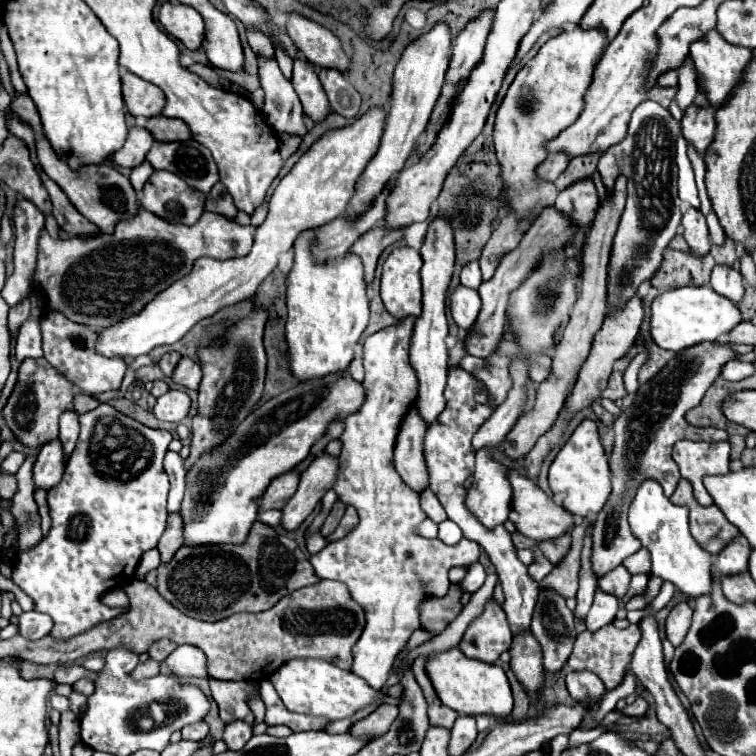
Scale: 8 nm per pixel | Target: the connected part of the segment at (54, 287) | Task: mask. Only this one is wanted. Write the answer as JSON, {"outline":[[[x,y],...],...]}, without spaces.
{"outline":[[[139,204],[139,210],[133,218],[125,218],[117,222],[117,228],[111,234],[99,232],[93,238],[67,238],[67,240],[53,240],[47,230],[39,236],[39,254],[37,254],[37,270],[35,280],[37,286],[43,290],[47,304],[61,310],[73,322],[85,324],[93,330],[105,330],[113,326],[113,322],[121,322],[121,318],[129,318],[143,310],[147,302],[151,302],[161,290],[189,274],[195,258],[235,258],[245,256],[251,250],[253,236],[257,226],[243,226],[235,220],[229,220],[221,214],[203,212],[201,218],[193,226],[181,226],[173,222],[165,222],[157,214],[145,210]]]}

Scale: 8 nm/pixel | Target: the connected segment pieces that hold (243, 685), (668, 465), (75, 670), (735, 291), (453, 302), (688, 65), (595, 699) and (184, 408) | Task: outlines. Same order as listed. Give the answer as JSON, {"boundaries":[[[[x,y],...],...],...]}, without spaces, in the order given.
{"boundaries":[[[[209,678],[211,696],[219,706],[219,714],[225,724],[233,720],[245,720],[249,724],[255,722],[255,716],[249,708],[249,698],[255,694],[257,684],[249,682],[231,682],[231,680],[217,680]]],[[[701,342],[679,352],[653,380],[639,386],[633,404],[615,420],[615,450],[609,462],[613,466],[613,492],[593,524],[593,572],[597,572],[597,580],[641,548],[627,524],[627,508],[637,484],[643,478],[653,478],[663,486],[665,494],[673,494],[677,488],[679,466],[671,458],[673,444],[679,440],[721,442],[729,438],[727,430],[693,428],[685,422],[685,412],[689,410],[689,398],[703,398],[707,388],[719,378],[721,366],[731,358],[735,358],[735,352],[719,342]]],[[[75,664],[75,666],[61,666],[61,668],[57,668],[57,672],[55,672],[55,682],[67,682],[67,684],[73,684],[73,682],[77,682],[77,680],[81,680],[81,678],[89,678],[89,680],[97,680],[97,672],[93,672],[93,670],[85,670],[83,666],[79,666],[79,664]]],[[[717,264],[713,268],[713,274],[711,274],[711,288],[729,298],[731,302],[739,302],[743,298],[743,278],[741,278],[741,272],[735,270],[733,266],[725,266],[725,264]]],[[[459,286],[451,296],[449,296],[449,310],[455,320],[455,324],[461,330],[471,330],[477,322],[477,314],[481,310],[481,298],[477,290]]],[[[691,54],[685,56],[683,66],[679,68],[679,92],[677,92],[677,102],[681,110],[685,110],[693,98],[697,96],[697,82],[695,82],[695,70],[693,70],[693,60]]],[[[567,672],[565,680],[571,698],[577,702],[599,704],[605,694],[603,682],[593,672]]],[[[169,390],[167,394],[157,398],[153,414],[159,420],[167,420],[167,422],[179,424],[189,414],[189,406],[191,406],[191,398],[187,396],[187,392],[183,392],[183,390]]]]}

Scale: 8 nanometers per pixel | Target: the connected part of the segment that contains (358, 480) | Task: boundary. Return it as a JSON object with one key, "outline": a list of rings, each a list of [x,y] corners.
{"outline":[[[409,316],[407,320],[403,318],[399,324],[387,326],[371,334],[363,344],[363,366],[365,366],[363,386],[365,386],[367,398],[365,398],[365,404],[345,420],[345,432],[341,434],[343,450],[339,456],[341,472],[333,486],[341,502],[355,506],[359,514],[359,526],[353,528],[343,540],[329,542],[319,554],[311,556],[311,564],[317,576],[325,580],[343,582],[349,588],[349,594],[353,596],[353,600],[365,610],[365,628],[353,648],[355,660],[353,660],[351,672],[365,678],[369,686],[373,686],[375,690],[381,690],[385,686],[395,656],[401,652],[409,636],[419,628],[417,606],[421,598],[425,594],[445,596],[451,584],[447,578],[449,568],[479,560],[479,544],[473,540],[461,538],[459,544],[449,546],[437,538],[435,540],[421,538],[415,532],[417,526],[425,520],[425,512],[419,506],[419,494],[403,482],[403,478],[397,474],[393,466],[393,444],[399,430],[399,422],[417,396],[417,374],[409,362],[409,344],[411,344],[415,320],[417,320],[415,316]]]}

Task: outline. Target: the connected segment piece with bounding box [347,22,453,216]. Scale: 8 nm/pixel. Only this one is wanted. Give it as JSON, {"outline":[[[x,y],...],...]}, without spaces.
{"outline":[[[439,22],[427,34],[421,34],[403,50],[403,56],[393,76],[393,100],[389,106],[389,116],[387,116],[383,138],[381,138],[381,150],[377,150],[375,158],[367,164],[365,174],[361,176],[361,182],[357,182],[357,192],[353,196],[351,210],[347,212],[347,216],[351,214],[357,216],[361,210],[365,210],[369,202],[373,200],[373,196],[377,194],[377,190],[381,190],[389,182],[389,178],[393,180],[395,174],[403,170],[407,158],[417,146],[419,136],[425,132],[429,124],[437,98],[441,96],[441,86],[449,70],[451,44],[453,44],[453,38],[451,38],[449,26],[445,26],[445,22]]]}

